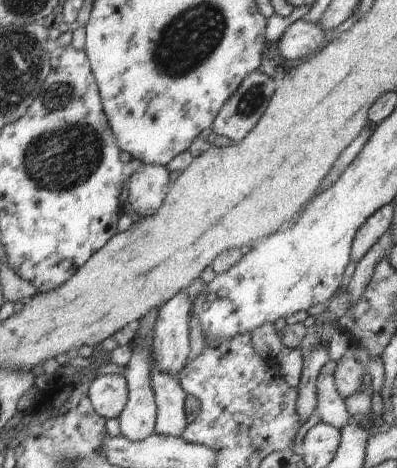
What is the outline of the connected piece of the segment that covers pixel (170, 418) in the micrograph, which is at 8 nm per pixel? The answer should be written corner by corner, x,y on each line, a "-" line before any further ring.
150,364
151,385
157,404
157,417
154,433
165,437
183,437
187,427
185,415
186,391
178,378
159,371
157,365

